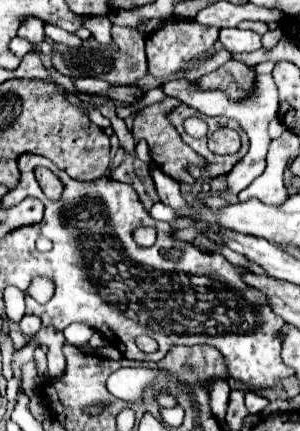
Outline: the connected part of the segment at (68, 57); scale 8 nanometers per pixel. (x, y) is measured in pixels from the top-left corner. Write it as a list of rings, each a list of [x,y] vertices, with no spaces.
[[[113,26],[111,28],[111,36],[113,36],[113,42],[119,46],[119,50],[99,50],[99,48],[93,48],[91,44],[81,44],[79,48],[69,48],[65,44],[59,44],[59,42],[53,42],[51,44],[51,54],[49,54],[49,60],[51,60],[51,66],[67,76],[67,78],[85,78],[85,76],[91,76],[91,78],[99,78],[99,80],[105,80],[113,86],[131,86],[135,82],[139,82],[145,74],[147,74],[147,58],[145,58],[145,36],[139,32],[139,30],[133,30],[133,28],[123,28],[123,26]]]

